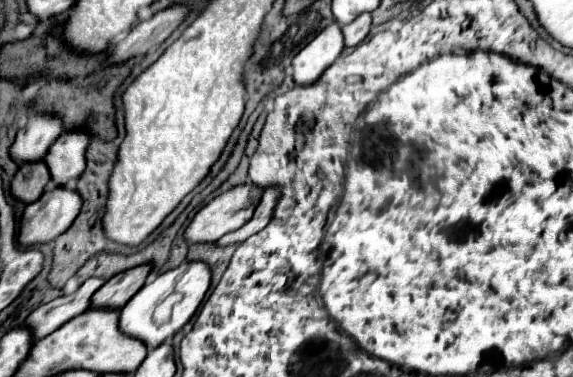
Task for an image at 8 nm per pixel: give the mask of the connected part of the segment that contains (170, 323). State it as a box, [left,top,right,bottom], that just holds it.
[120,262,212,348]

